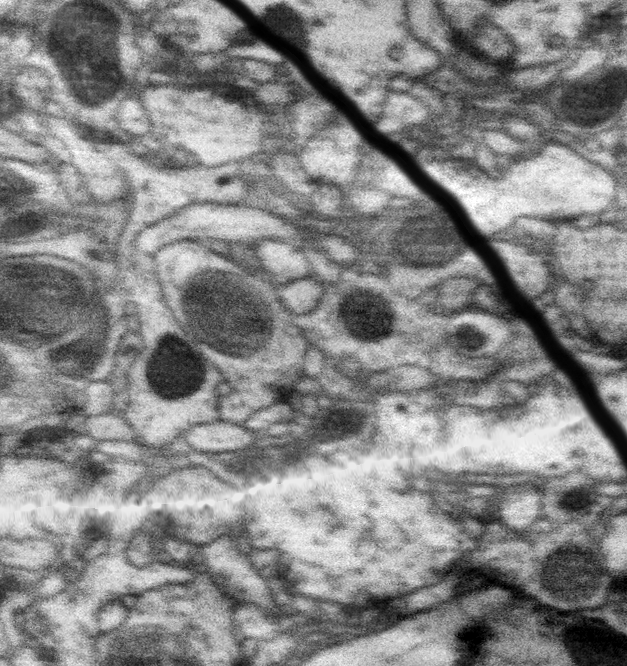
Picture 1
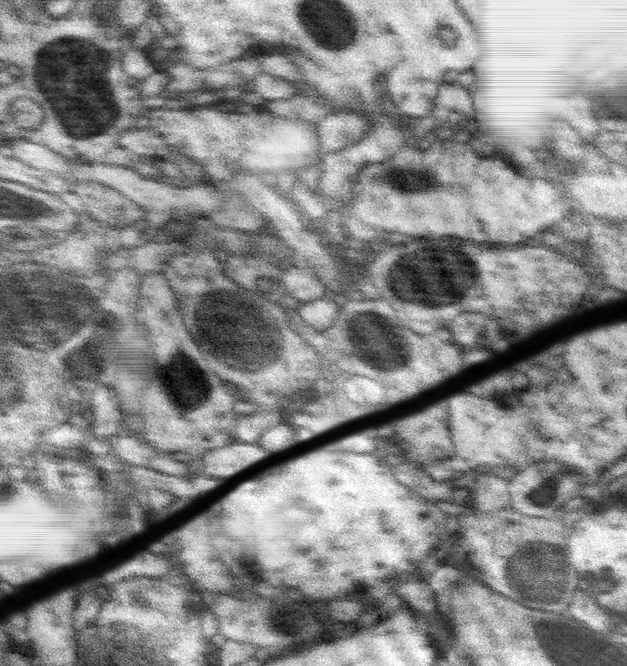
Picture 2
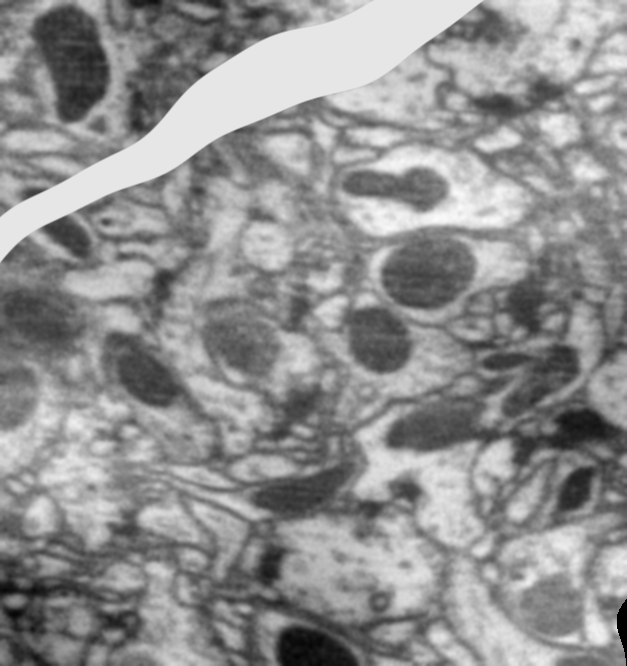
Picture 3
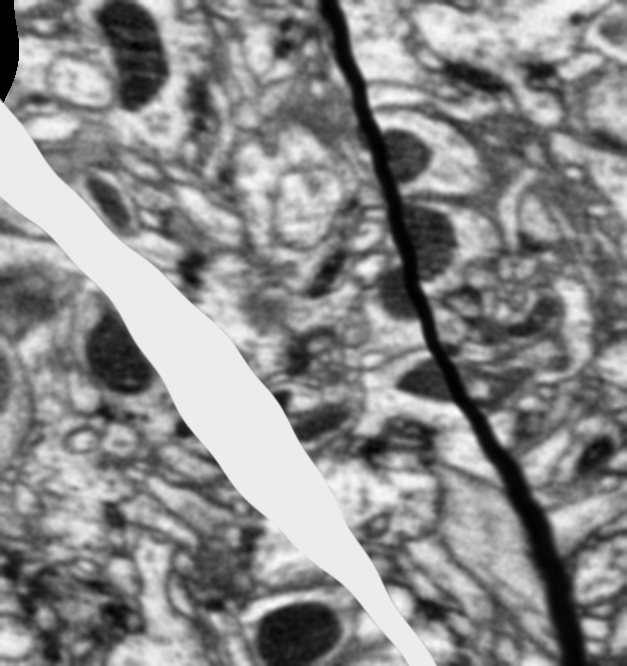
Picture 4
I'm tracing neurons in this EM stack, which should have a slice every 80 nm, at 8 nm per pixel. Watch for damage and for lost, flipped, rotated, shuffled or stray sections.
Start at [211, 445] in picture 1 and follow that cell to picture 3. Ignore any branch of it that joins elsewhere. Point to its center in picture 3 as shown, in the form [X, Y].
[261, 467]

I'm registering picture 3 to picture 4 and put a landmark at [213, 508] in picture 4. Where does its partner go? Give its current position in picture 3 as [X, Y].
[242, 520]

